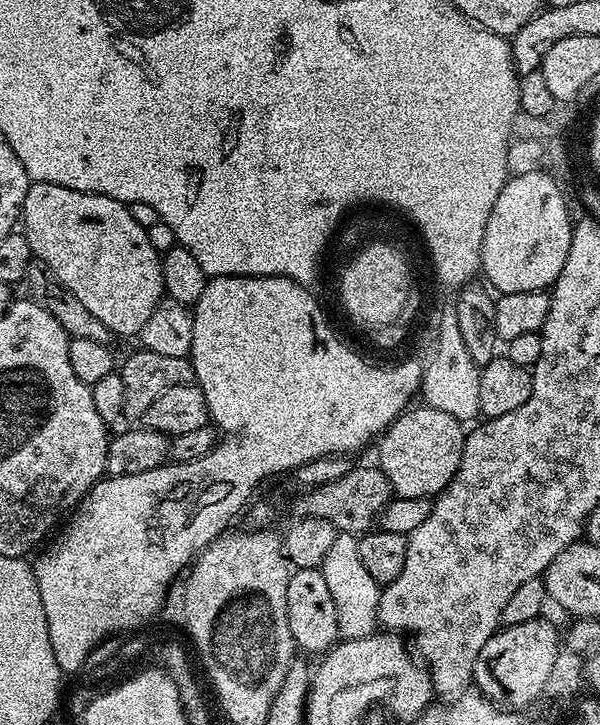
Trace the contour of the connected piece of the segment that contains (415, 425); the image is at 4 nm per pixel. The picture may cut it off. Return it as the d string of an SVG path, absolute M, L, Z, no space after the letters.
M427 406L409 407L401 412L379 437L380 460L378 467L386 474L393 493L399 499L435 498L456 476L462 462L466 428L463 423L442 410Z

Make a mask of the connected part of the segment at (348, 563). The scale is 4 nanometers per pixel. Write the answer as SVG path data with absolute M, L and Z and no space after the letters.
M341 532L334 538L330 551L320 563L319 570L330 586L330 598L334 598L334 610L338 610L340 636L346 640L366 638L377 631L380 619L380 593L382 586L370 578L366 565L358 554L358 539L351 532Z

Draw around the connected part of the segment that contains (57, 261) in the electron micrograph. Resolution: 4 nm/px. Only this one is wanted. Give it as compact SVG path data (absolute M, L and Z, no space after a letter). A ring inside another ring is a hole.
M32 182L28 185L28 193L24 199L22 231L26 239L30 242L33 257L44 262L52 276L55 277L60 284L65 286L68 292L80 301L81 306L88 310L90 314L94 315L99 322L102 322L102 325L106 326L112 334L116 336L135 337L142 330L142 326L146 326L146 318L150 318L150 314L154 314L154 310L158 307L164 296L164 283L162 282L162 270L160 269L161 253L157 252L154 246L150 246L148 230L142 226L138 226L138 222L134 222L134 214L130 214L127 204L118 202L114 198L99 196L98 194L70 190L66 186Z

